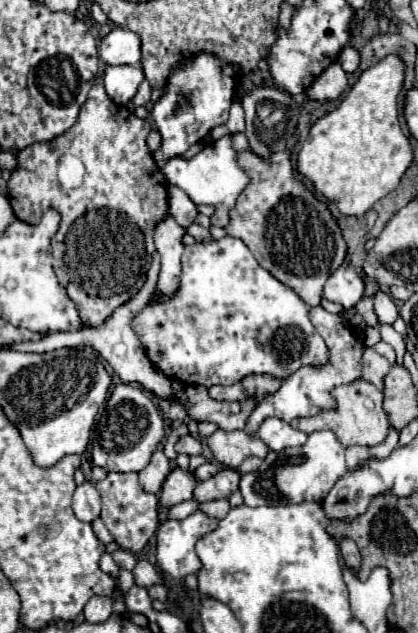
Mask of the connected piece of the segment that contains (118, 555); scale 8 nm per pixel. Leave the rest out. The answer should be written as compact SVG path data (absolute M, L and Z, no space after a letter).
M117 549L117 551L113 551L111 555L113 555L115 563L117 563L121 569L133 571L133 567L135 567L135 563L137 563L137 559L135 559L133 553L129 553L129 551L125 551L125 549Z

